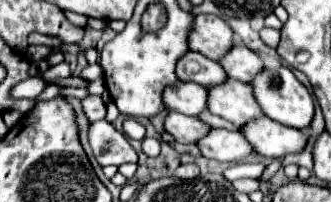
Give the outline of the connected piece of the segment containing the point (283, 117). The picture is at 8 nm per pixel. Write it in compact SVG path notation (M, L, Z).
M264 67L252 81L250 85L254 87L254 99L260 105L262 113L282 125L304 129L310 125L314 117L314 105L312 105L312 95L308 89L294 77L294 73L288 67L278 67L278 69L268 69Z

